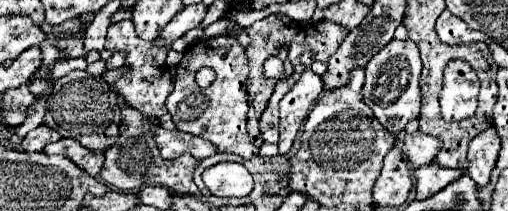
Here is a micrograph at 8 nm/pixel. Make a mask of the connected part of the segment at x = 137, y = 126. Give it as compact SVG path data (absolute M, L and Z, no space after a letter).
M120 101L120 109L122 109L120 137L118 137L118 143L112 145L104 153L104 167L98 173L100 181L116 187L118 191L136 191L142 185L160 185L176 195L194 195L198 191L198 187L192 179L192 173L198 165L198 159L194 159L192 155L186 153L174 161L164 161L158 153L152 133L150 133L150 127L158 125L158 119L146 119L136 109L128 107L124 101Z

